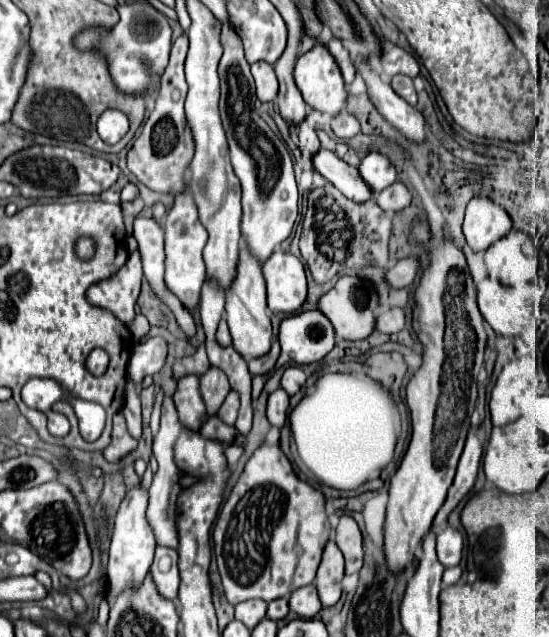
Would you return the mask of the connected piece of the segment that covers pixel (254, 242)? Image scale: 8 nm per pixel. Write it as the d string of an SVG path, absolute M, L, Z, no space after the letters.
M222 24L222 46L224 54L218 64L220 76L220 116L222 126L230 144L230 158L236 176L242 182L242 240L248 252L264 264L274 248L284 242L298 216L298 188L294 180L294 168L286 144L268 128L268 124L258 116L254 102L254 78L250 66L244 60L242 44L230 24Z

